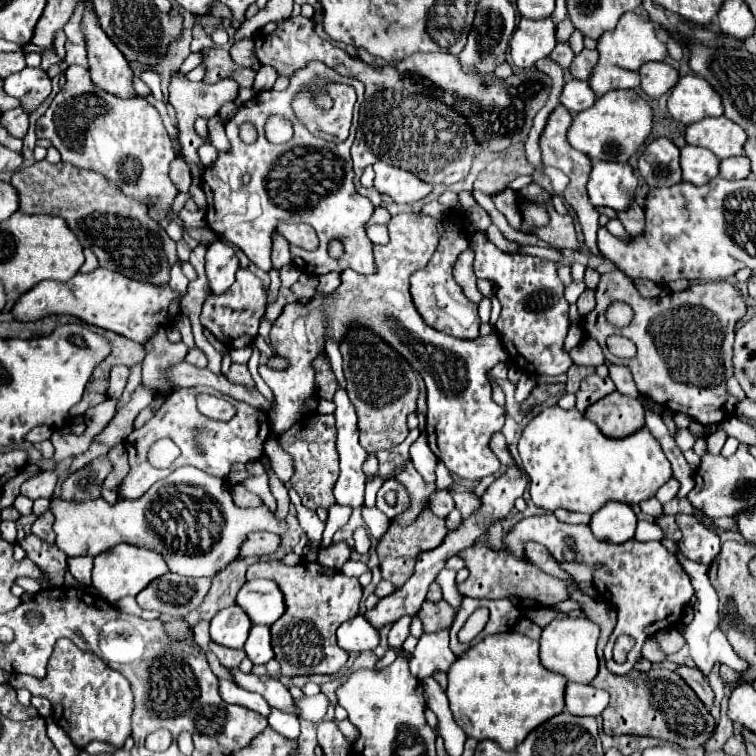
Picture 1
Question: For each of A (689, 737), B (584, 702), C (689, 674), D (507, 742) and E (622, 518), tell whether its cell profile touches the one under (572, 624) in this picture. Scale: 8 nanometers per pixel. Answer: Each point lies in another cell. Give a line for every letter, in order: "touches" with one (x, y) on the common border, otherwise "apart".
A: touches (597, 668)
B: touches (579, 682)
C: apart
D: touches (549, 668)
E: apart

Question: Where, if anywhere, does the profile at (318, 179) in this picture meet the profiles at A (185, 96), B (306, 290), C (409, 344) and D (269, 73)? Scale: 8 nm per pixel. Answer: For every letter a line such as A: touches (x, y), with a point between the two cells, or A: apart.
A: touches (202, 177)
B: touches (310, 273)
C: touches (360, 272)
D: touches (263, 90)

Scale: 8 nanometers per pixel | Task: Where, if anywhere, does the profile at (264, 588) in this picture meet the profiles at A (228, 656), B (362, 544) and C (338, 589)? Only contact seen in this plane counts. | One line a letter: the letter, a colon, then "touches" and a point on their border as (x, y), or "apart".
A: apart
B: apart
C: touches (278, 588)

